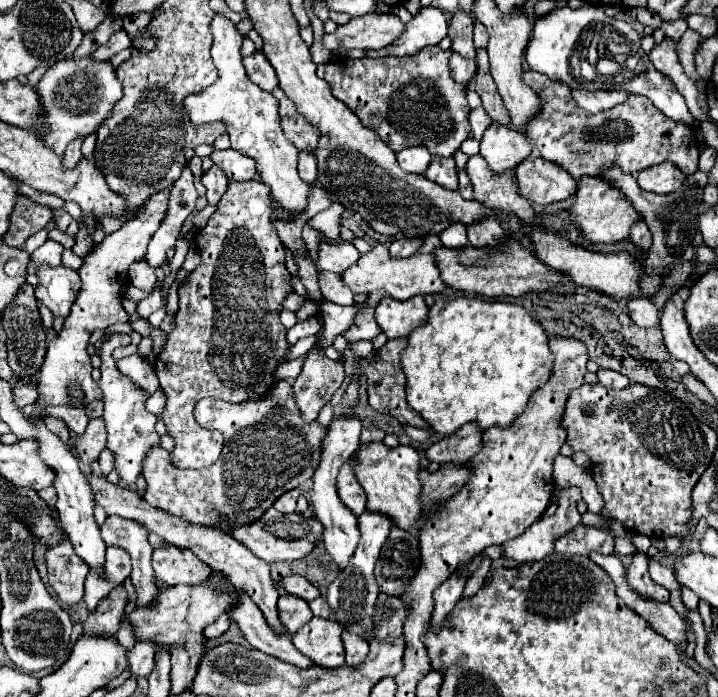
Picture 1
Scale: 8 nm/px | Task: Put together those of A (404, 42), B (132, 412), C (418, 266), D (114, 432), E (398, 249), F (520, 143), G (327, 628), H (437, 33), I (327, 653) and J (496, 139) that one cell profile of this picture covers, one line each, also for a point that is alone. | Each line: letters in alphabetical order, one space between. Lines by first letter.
A H
B D
C
E
F J
G I

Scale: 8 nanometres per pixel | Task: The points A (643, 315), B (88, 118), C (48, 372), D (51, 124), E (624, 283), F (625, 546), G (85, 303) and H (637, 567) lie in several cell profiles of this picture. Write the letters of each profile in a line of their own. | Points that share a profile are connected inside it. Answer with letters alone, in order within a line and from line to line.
A
B D
C G
E
F
H

